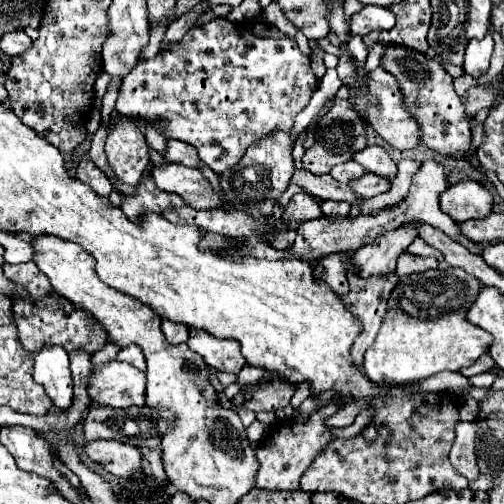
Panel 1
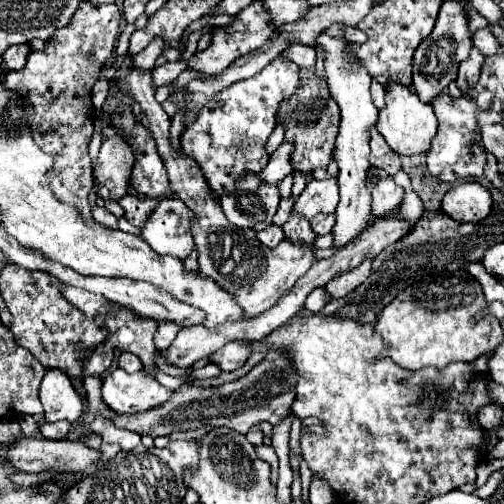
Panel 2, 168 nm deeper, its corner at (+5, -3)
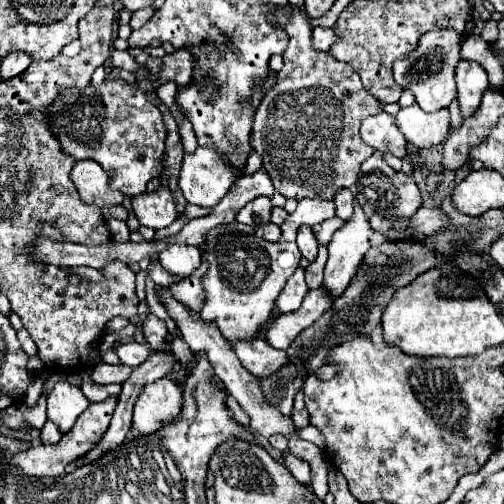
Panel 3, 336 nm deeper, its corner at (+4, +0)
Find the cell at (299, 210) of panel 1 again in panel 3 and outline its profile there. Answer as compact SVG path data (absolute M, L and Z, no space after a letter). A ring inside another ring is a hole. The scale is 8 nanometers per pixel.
M308 225L300 227L296 243L298 243L300 253L312 263L312 261L316 259L316 255L318 255L318 243L316 243L316 239L314 239L314 235L312 235L312 229L310 229Z

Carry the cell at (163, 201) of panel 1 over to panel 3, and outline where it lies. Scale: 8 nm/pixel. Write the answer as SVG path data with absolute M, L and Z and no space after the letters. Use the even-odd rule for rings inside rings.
M174 245L168 247L158 255L162 267L176 277L178 281L188 279L200 265L200 251L198 247L188 247L188 245Z

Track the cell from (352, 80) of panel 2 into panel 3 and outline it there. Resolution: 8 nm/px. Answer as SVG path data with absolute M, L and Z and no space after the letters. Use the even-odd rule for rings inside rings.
M354 203L354 215L350 221L344 223L340 231L336 231L332 243L328 245L328 263L324 269L324 283L322 289L328 291L326 295L334 301L338 299L346 287L350 285L356 269L370 249L370 235L372 227L360 205Z

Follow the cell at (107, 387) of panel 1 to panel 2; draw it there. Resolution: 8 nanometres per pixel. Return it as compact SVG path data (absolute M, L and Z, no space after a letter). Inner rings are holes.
M115 368L103 378L103 400L117 414L137 414L167 402L171 390L161 386L147 374L127 374L123 368Z

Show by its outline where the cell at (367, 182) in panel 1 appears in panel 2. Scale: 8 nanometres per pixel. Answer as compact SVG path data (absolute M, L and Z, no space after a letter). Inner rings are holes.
M371 168L369 190L371 190L371 196L373 196L371 208L373 208L375 216L383 216L383 214L389 214L389 212L399 208L401 196L403 196L403 188L397 186L393 182L393 178L385 170Z

